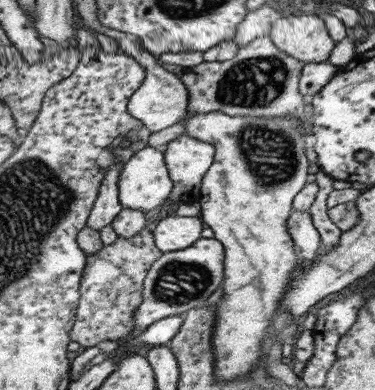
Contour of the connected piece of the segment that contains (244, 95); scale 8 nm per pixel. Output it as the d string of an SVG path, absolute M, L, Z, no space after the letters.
M268 35L254 38L228 61L204 61L191 68L183 68L181 82L188 94L187 113L222 112L231 116L265 118L294 118L304 120L307 100L297 88L304 63L280 52Z

